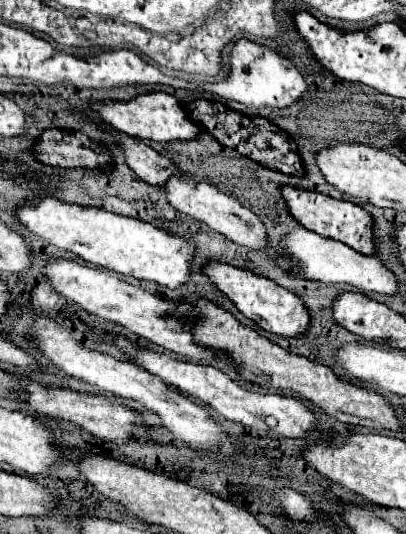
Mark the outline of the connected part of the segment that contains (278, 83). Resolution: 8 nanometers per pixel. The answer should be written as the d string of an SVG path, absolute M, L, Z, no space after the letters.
M238 39L230 51L228 75L222 81L208 83L208 91L240 101L248 107L288 107L302 97L306 91L306 81L288 57L250 39Z

